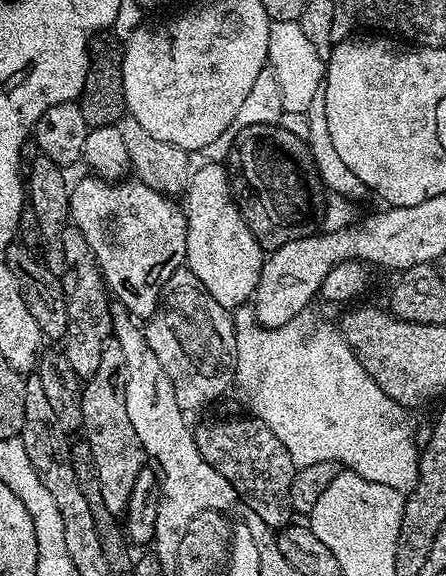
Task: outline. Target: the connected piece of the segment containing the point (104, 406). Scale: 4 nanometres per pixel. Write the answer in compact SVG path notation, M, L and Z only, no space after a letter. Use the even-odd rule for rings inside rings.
M109 340L102 351L102 359L82 385L83 440L90 443L94 467L98 471L98 484L102 486L102 503L110 512L120 515L128 507L130 491L138 479L138 471L145 468L144 448L130 423L126 412L126 358L116 340Z

